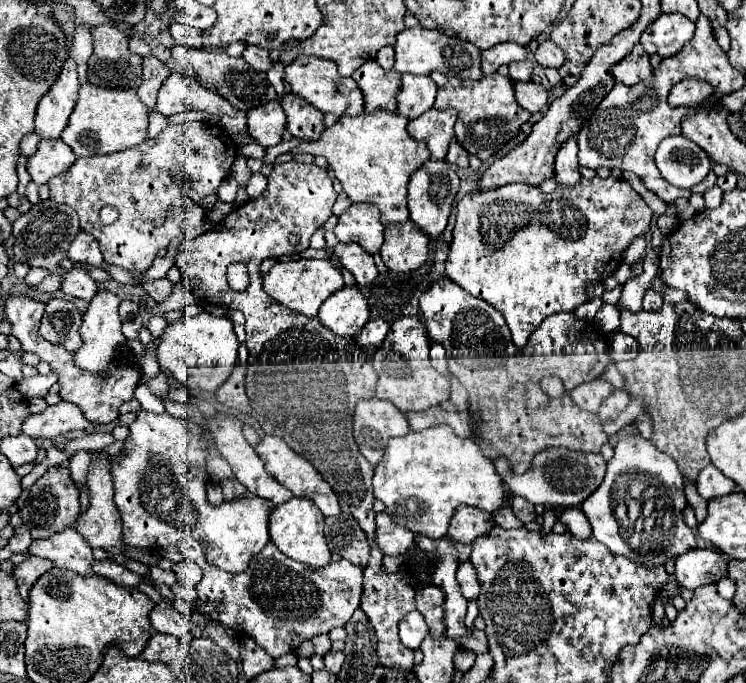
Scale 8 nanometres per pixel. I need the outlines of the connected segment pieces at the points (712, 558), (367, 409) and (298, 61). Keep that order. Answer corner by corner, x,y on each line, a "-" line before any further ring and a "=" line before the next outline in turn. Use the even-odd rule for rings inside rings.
696,547
692,551
686,551
676,559
676,579
684,589
696,589
700,585
718,583
726,575
728,557
720,555
718,551
710,547
=
376,397
358,401
354,411
354,439
360,453
372,465
382,459
390,437
400,437
408,431
408,421
394,403
=
300,55
290,65
284,67
284,81
294,95
302,97
306,103
310,103
312,107
316,107
322,113
334,113
336,117
340,117
340,115
356,117
364,111
362,91
356,85
356,81
352,77
342,77
336,63
332,63
328,59

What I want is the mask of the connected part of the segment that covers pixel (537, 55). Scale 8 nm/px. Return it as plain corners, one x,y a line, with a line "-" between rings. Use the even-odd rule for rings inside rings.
546,39
544,43
538,45
538,49
534,51
534,59
542,65
542,67
560,67
564,63
564,53
560,51
558,45
554,45
550,39

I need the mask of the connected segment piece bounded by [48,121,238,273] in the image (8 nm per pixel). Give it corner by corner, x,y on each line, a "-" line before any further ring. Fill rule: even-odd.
200,121
172,125
162,129
158,137
146,139
144,143
132,149
124,149
112,155
76,159
66,173
56,175
48,181
50,199
56,203
66,203
78,213
80,229
96,237
106,263
118,265
134,273
142,273
158,257
158,251
166,249
182,233
182,229
194,229
206,221
206,211
198,203
198,199
204,199
214,189
214,183
210,187
206,185
206,179
224,179
230,173
231,166
238,155
238,148
228,134
226,135
221,129
218,130
217,127
213,128
202,125
-
104,205
110,205
118,211
118,219
112,225
102,225
98,219
98,211

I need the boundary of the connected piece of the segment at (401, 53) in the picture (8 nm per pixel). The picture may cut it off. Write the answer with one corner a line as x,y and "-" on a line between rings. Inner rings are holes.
414,27
414,29
404,29
402,33
396,35
396,45
394,45
396,61
394,61
394,71
398,73
414,73
414,75
430,75
432,71
440,71
450,77
460,77
460,79
480,79
480,49
476,49
472,43
462,41
458,37
450,37
440,29
424,29
424,27

